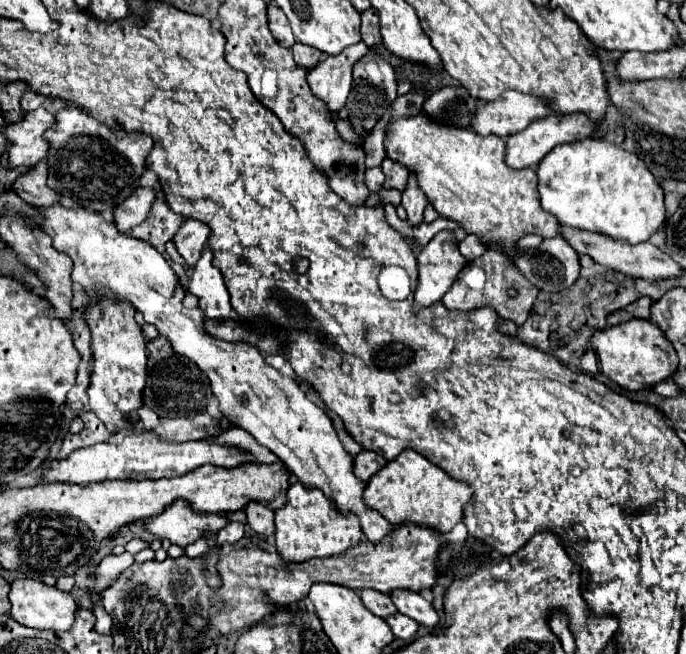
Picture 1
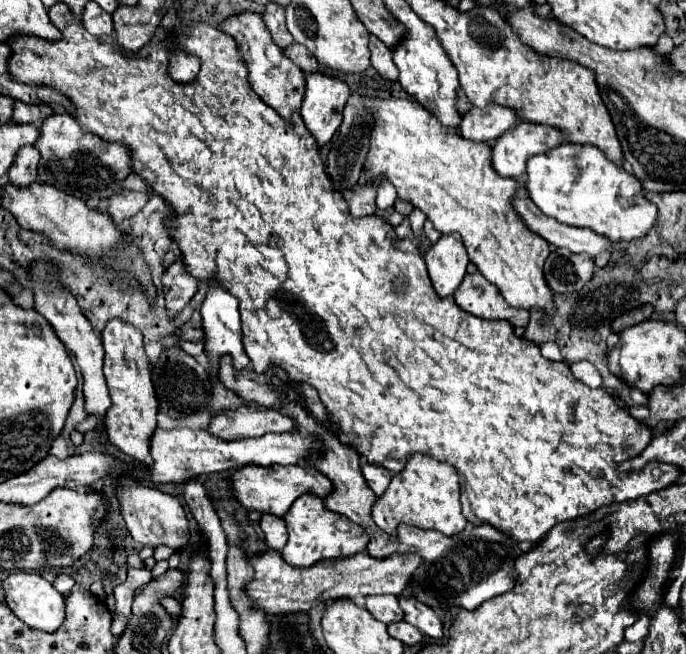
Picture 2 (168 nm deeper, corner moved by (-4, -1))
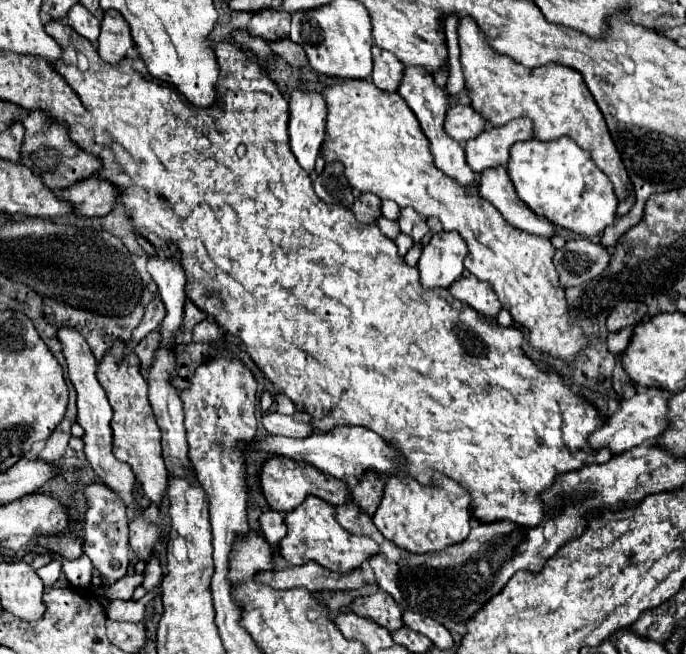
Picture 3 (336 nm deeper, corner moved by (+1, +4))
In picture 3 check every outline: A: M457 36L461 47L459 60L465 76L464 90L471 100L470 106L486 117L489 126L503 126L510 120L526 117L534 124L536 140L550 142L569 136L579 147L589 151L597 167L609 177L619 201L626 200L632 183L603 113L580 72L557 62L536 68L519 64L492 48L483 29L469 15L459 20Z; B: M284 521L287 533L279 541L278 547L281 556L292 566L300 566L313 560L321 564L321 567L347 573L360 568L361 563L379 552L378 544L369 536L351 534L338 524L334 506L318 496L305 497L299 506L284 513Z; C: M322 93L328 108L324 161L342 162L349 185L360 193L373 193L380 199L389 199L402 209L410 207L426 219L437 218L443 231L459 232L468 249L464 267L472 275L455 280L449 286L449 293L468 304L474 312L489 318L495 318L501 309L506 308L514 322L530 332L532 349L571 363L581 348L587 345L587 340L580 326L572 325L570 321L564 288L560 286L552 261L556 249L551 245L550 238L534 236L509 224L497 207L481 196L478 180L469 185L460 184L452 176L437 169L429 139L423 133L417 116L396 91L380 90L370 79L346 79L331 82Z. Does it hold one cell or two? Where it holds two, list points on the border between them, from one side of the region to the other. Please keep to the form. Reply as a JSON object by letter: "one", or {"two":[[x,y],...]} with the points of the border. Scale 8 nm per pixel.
{"A":"one","B":"one","C":{"two":[[472,275],[484,280],[489,285],[498,302],[503,307]]}}

